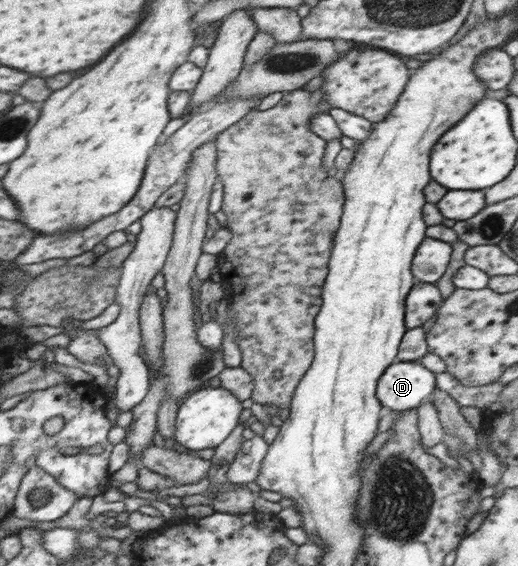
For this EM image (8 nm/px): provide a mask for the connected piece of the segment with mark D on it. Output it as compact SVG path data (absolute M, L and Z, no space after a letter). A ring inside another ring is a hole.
M396 362L378 380L378 402L396 412L417 409L419 401L433 391L433 373L416 362Z

